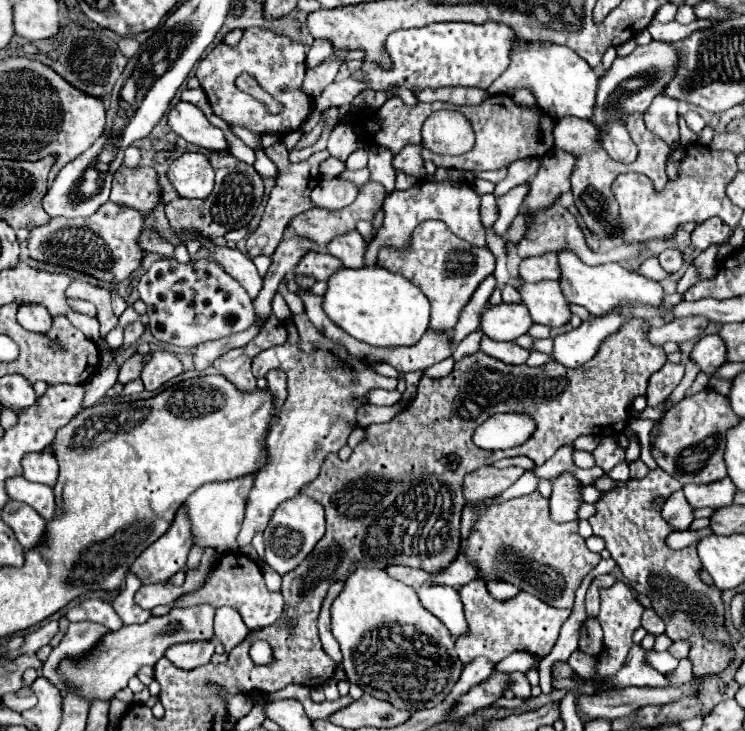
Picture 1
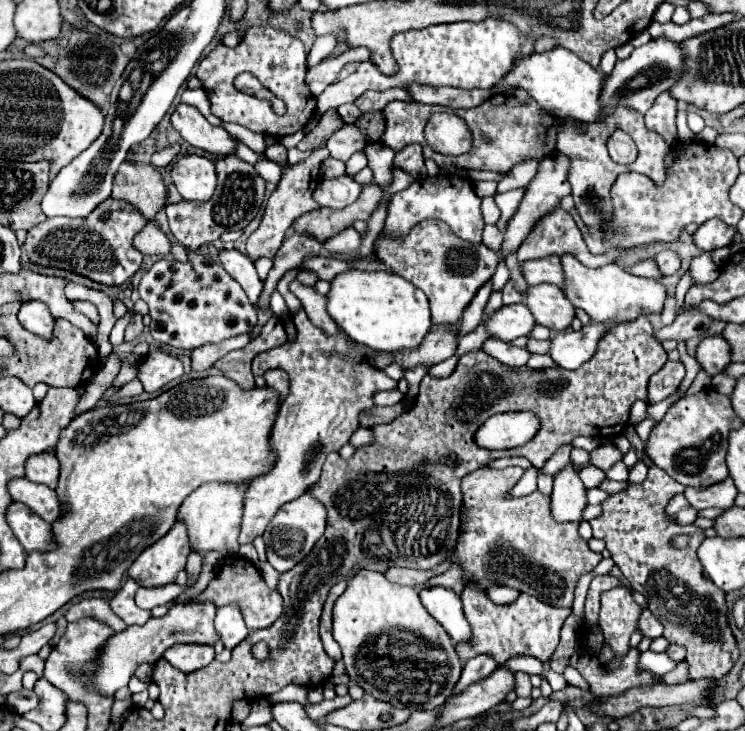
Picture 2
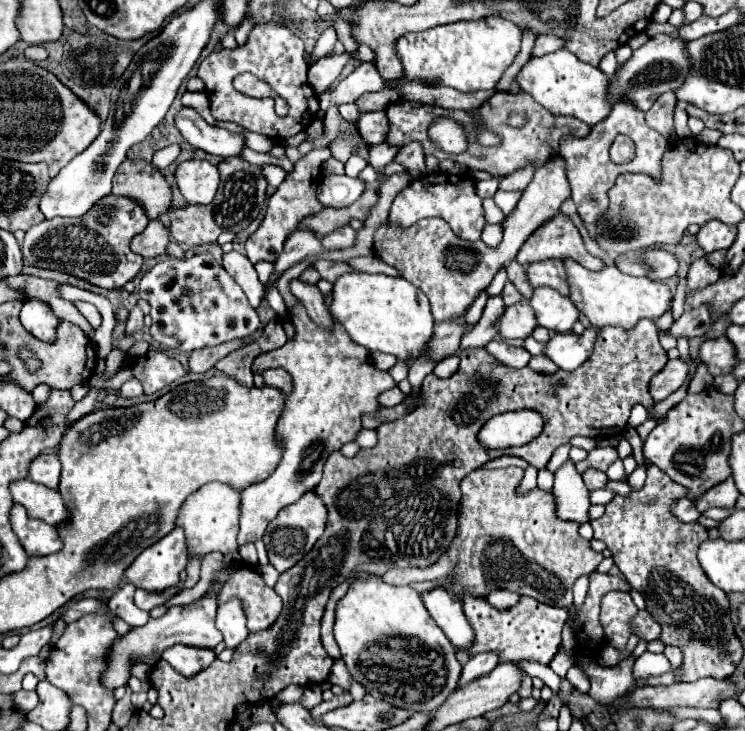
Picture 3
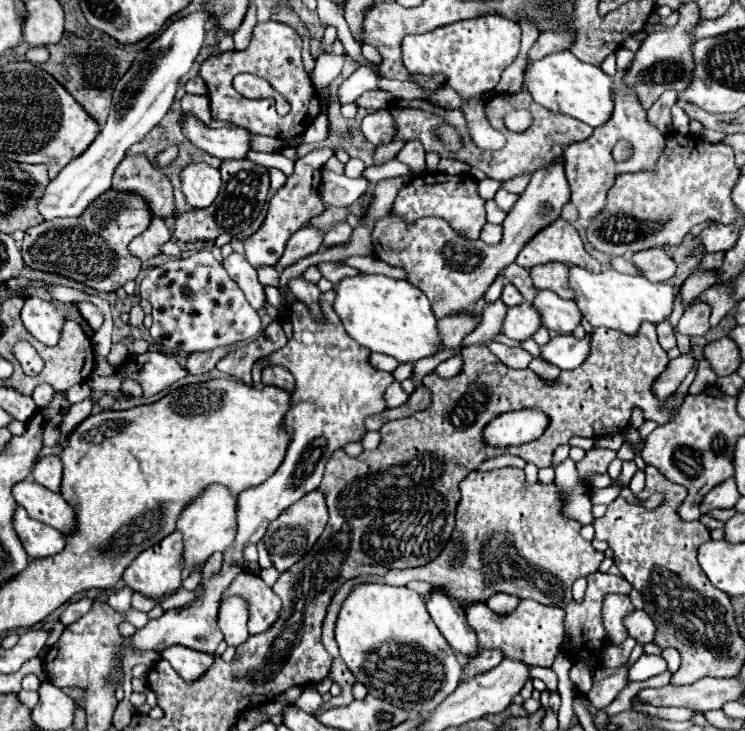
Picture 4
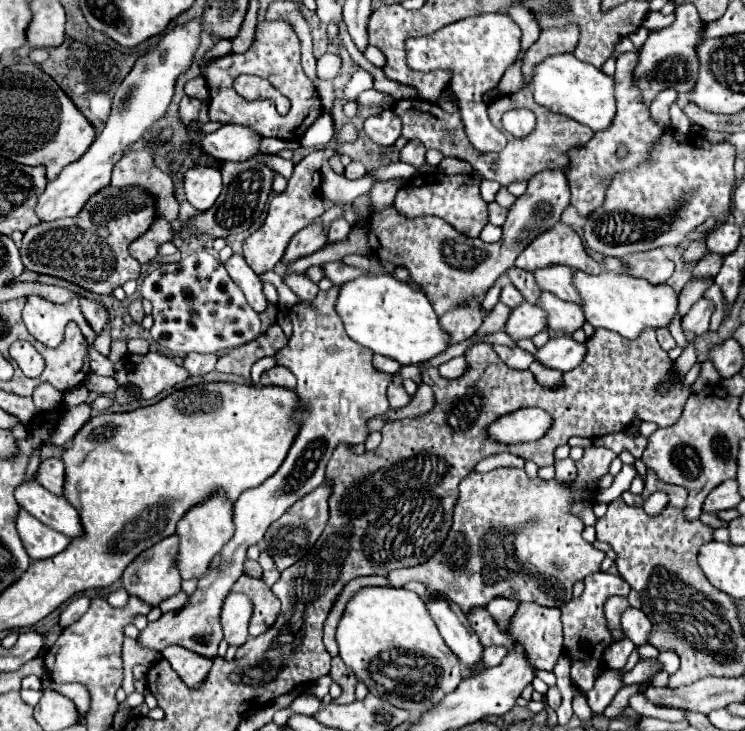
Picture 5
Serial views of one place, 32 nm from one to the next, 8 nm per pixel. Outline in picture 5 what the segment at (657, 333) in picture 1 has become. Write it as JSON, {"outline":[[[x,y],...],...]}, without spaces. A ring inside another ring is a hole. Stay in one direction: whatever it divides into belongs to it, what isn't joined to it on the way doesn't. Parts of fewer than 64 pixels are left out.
{"outline":[[[698,300],[690,310],[688,314],[680,320],[680,328],[684,332],[694,332],[696,336],[708,332],[708,324],[710,324],[710,316],[712,316],[714,308],[712,308],[712,302],[708,300]]]}

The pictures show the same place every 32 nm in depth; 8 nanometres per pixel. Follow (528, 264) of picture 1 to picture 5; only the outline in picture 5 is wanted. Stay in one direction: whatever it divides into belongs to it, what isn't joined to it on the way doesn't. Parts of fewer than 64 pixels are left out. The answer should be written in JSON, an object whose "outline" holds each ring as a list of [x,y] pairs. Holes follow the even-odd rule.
{"outline":[[[552,264],[548,268],[538,268],[534,272],[534,278],[542,290],[548,290],[562,300],[580,304],[578,292],[572,286],[572,270],[570,268],[564,268],[560,264]]]}

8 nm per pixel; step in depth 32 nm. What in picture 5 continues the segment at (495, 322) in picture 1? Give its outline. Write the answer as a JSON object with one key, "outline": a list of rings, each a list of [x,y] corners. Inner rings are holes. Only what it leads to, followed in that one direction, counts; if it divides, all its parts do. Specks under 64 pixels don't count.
{"outline":[[[522,302],[520,306],[512,308],[504,332],[512,340],[522,340],[522,338],[532,338],[544,328],[546,328],[546,314],[538,306],[530,302]]]}

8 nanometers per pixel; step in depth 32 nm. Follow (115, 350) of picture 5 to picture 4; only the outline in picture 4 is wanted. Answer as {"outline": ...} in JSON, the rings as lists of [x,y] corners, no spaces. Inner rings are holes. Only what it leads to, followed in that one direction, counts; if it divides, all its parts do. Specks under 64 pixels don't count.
{"outline":[[[114,344],[106,360],[108,360],[108,364],[112,364],[112,368],[114,368],[116,364],[122,364],[126,356],[128,356],[128,350],[126,350],[126,346],[122,346],[122,344]]]}

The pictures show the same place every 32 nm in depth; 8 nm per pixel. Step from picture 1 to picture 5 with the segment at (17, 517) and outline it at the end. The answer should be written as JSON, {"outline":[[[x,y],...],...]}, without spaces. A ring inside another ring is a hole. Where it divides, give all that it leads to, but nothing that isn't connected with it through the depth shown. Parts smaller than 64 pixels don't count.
{"outline":[[[20,508],[20,512],[18,512],[16,530],[18,530],[18,534],[22,538],[22,544],[24,544],[28,556],[32,560],[52,558],[58,552],[62,552],[70,542],[68,536],[48,528],[40,520],[32,518],[28,512],[24,512],[24,508]]]}

